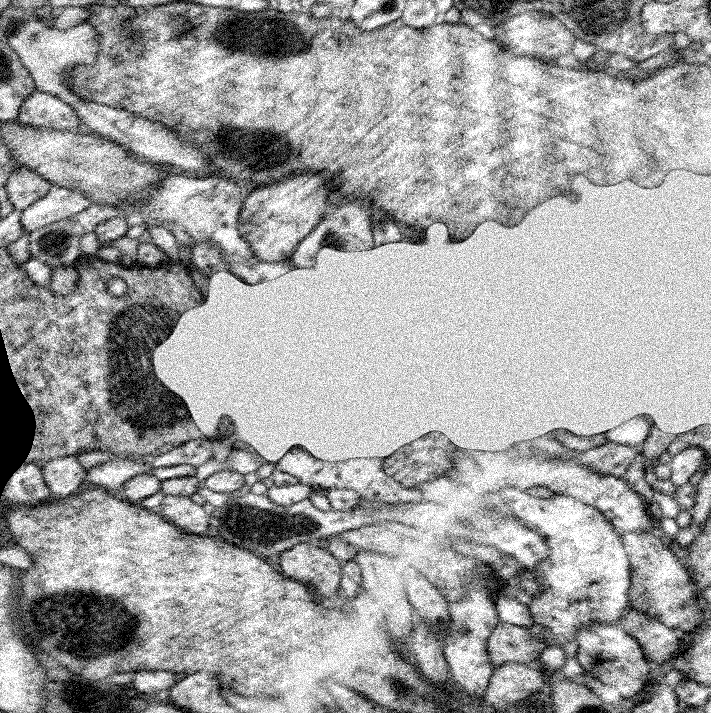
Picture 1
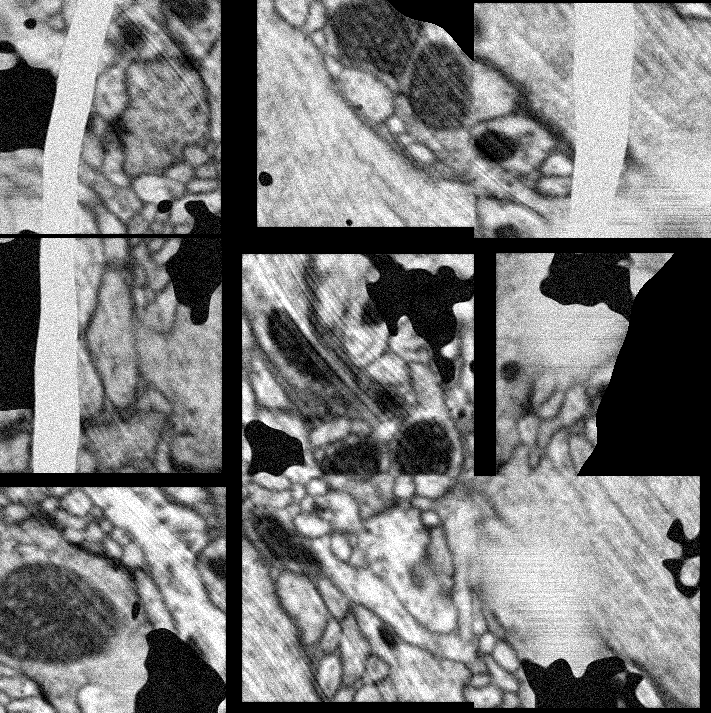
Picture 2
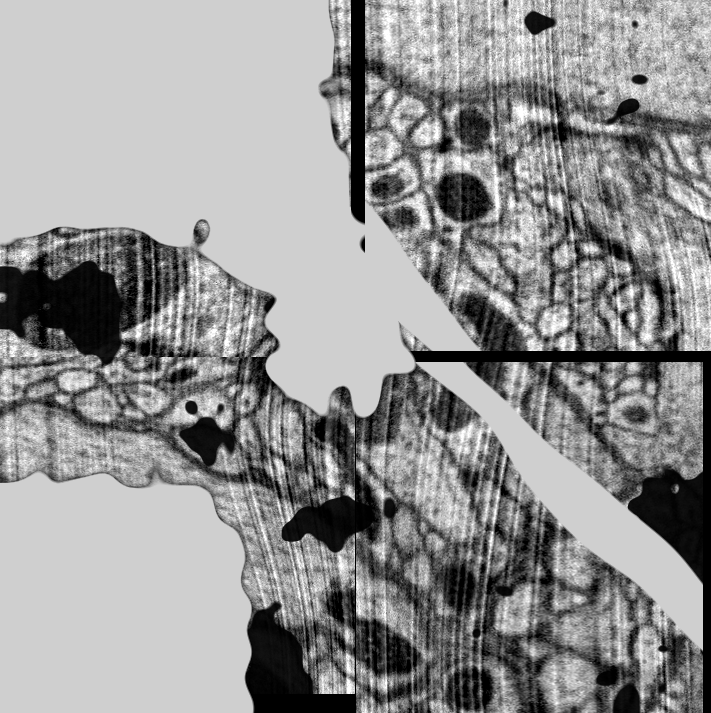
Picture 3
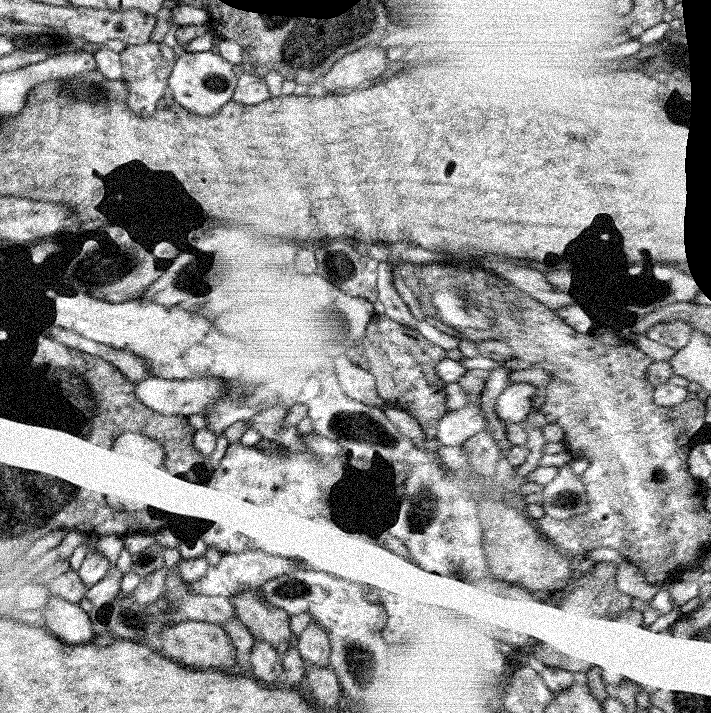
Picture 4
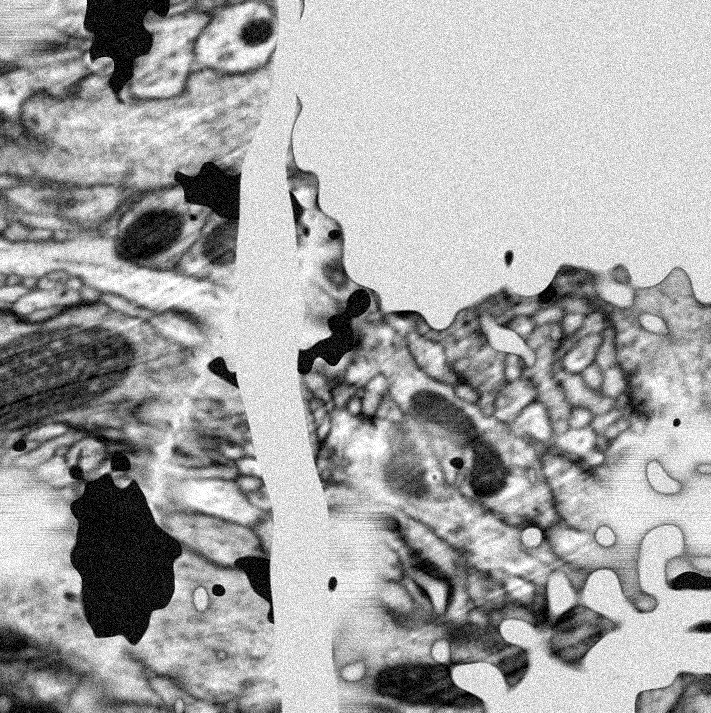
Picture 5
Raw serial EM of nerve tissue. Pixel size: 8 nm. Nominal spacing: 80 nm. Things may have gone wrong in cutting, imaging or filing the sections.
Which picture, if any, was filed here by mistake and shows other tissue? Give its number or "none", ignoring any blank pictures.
none

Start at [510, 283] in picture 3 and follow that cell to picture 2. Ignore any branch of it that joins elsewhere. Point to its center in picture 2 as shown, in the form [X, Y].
[110, 93]

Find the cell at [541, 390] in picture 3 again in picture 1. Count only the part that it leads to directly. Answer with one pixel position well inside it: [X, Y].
[659, 586]

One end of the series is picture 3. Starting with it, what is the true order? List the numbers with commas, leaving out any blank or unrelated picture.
3, 5, 4, 2, 1

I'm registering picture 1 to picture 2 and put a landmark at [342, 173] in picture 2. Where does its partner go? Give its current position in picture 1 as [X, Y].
[564, 122]

